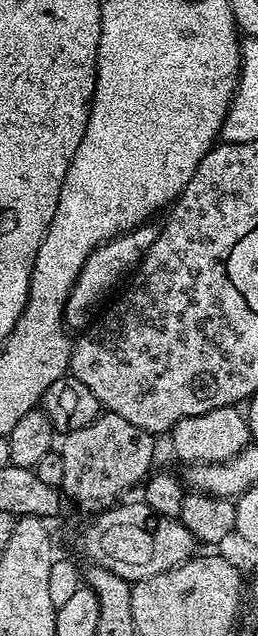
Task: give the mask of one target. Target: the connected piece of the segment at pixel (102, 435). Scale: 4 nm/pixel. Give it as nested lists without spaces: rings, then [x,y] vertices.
[[[103,411],[88,426],[61,437],[60,451],[64,458],[62,488],[67,493],[70,491],[75,502],[89,514],[105,512],[119,503],[129,488],[137,489],[155,467],[154,440],[151,433],[140,430],[140,426],[132,426],[132,422],[120,418],[120,414]]]

